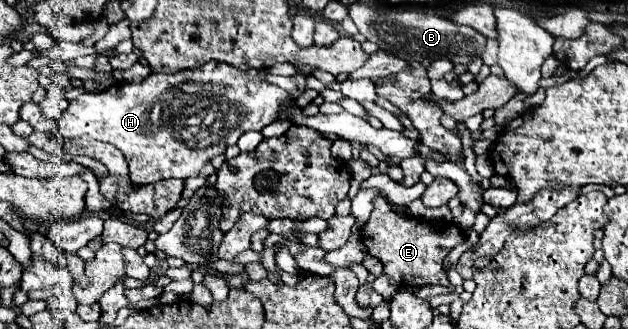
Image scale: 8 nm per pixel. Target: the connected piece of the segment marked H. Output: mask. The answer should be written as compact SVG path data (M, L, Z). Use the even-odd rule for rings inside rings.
M217 61L179 73L151 73L141 83L115 83L101 93L79 95L69 101L69 107L59 121L59 137L75 139L89 135L115 145L129 163L131 183L149 185L163 179L189 179L199 175L207 161L225 153L243 133L261 131L281 117L291 125L303 125L319 133L333 133L343 139L375 145L389 157L405 159L417 153L417 143L407 139L401 131L373 129L367 121L347 111L339 115L317 113L307 117L301 109L295 109L293 97L285 89L263 81L259 75L251 77L237 67ZM223 95L229 95L229 101Z

